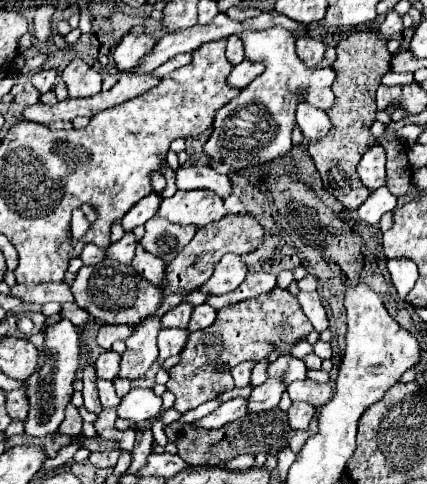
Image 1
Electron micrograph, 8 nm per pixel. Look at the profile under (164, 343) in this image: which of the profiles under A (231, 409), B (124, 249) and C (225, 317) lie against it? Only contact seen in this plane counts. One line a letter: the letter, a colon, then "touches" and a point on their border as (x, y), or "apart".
A: apart
B: apart
C: touches (184, 343)

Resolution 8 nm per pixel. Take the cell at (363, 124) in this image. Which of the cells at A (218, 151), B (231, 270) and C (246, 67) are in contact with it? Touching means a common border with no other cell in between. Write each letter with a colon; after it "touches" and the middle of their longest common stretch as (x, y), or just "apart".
A: touches (331, 87)
B: apart
C: apart

